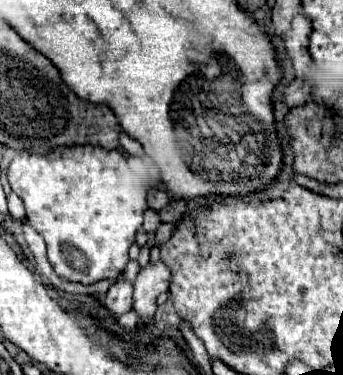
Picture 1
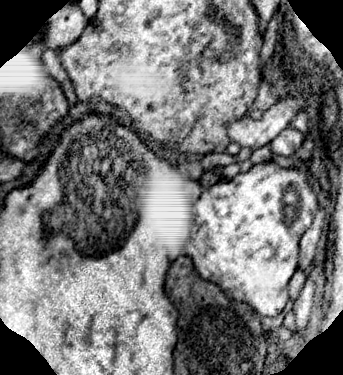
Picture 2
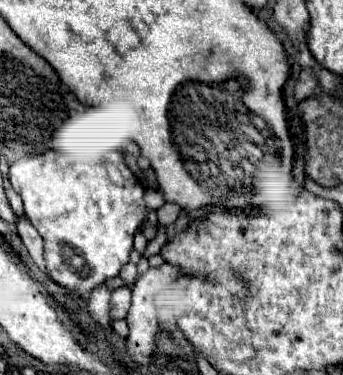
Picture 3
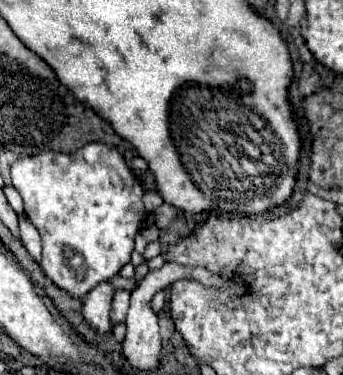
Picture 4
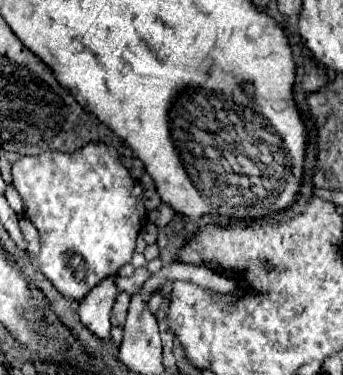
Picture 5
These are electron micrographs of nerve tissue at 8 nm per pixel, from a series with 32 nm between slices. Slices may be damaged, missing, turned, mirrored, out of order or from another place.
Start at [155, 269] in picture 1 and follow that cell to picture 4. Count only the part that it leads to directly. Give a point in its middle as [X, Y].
[142, 346]

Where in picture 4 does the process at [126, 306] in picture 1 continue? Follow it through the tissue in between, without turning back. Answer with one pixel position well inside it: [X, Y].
[121, 299]

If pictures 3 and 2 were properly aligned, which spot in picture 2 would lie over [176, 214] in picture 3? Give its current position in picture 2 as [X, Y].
[187, 165]

